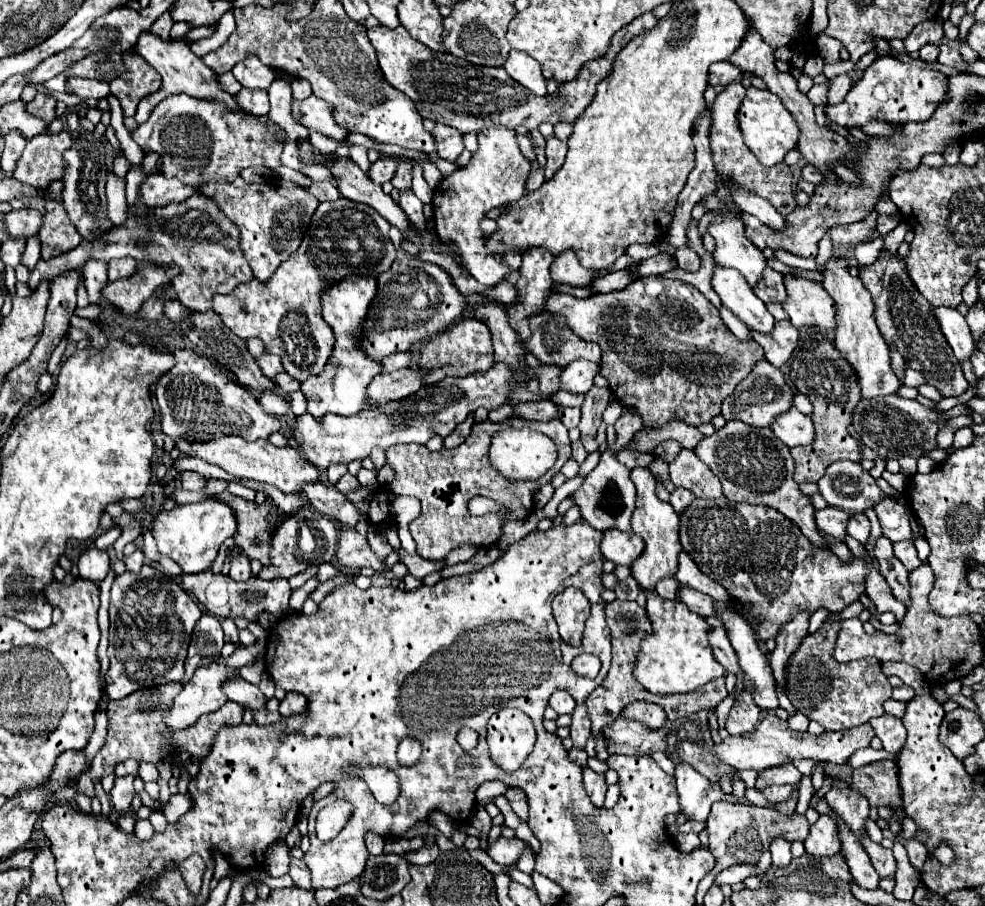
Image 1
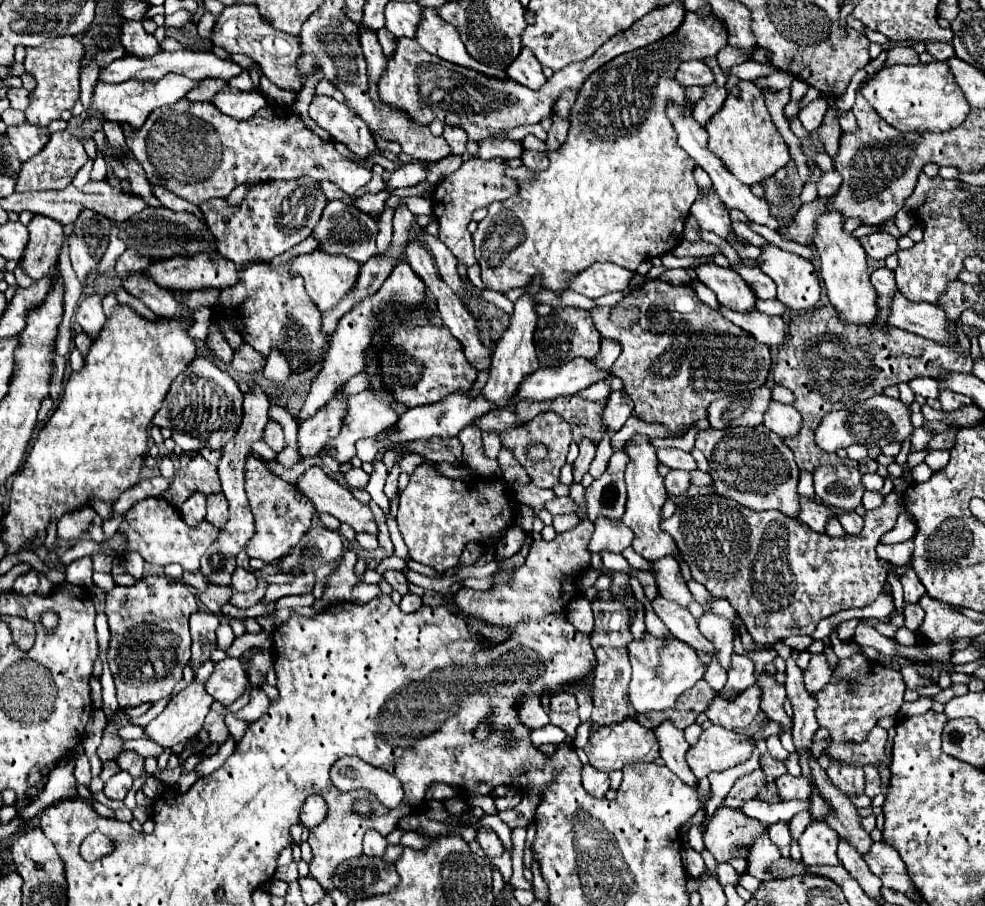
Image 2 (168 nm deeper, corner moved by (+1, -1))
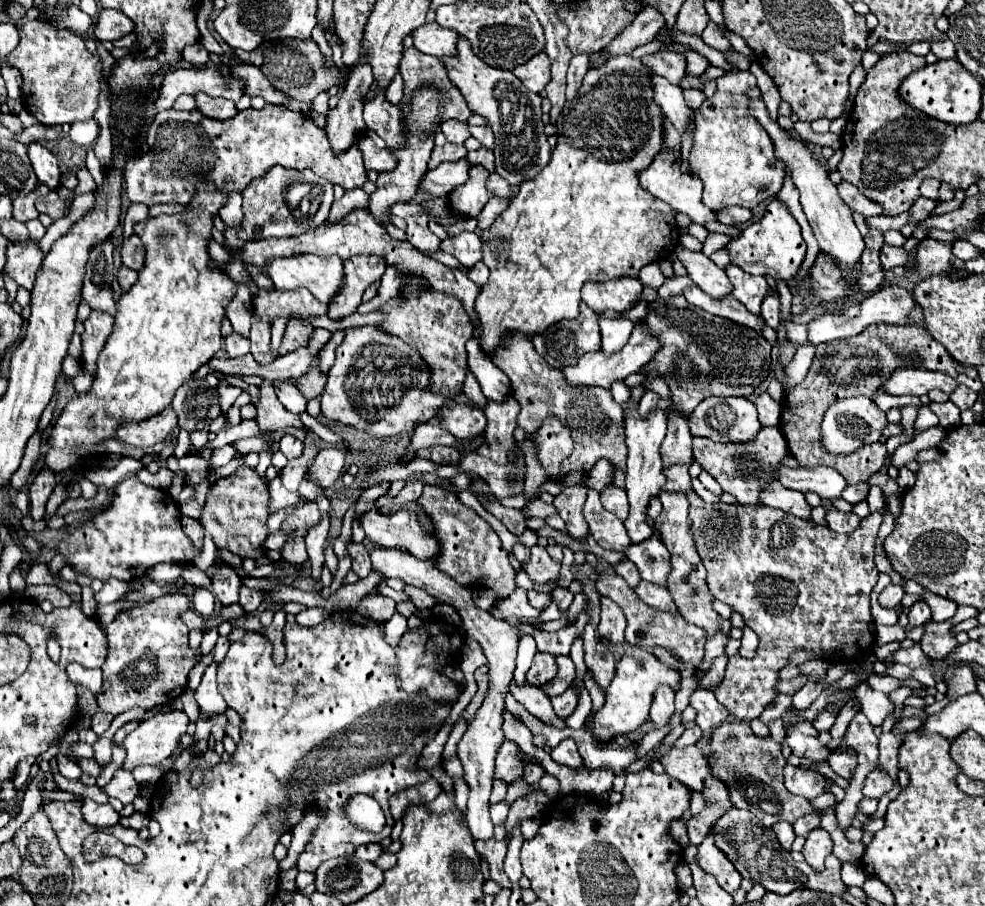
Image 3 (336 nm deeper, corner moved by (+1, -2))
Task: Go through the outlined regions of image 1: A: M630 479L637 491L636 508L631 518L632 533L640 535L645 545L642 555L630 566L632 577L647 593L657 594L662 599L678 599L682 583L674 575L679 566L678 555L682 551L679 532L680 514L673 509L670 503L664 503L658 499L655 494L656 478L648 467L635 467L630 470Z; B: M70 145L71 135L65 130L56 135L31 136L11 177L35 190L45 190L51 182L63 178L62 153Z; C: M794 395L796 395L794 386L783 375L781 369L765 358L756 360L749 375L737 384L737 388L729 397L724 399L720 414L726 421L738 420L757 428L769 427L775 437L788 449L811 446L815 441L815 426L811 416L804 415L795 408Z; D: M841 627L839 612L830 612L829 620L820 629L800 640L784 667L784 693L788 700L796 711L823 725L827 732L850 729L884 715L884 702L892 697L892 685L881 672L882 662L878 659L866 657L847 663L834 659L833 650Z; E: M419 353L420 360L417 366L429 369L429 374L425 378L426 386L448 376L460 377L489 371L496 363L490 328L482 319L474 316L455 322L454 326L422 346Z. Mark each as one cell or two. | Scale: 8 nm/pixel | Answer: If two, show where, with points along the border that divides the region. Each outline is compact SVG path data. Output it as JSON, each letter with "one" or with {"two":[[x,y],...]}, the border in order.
{"A":{"two":[[673,576],[664,578],[654,588],[656,593]]},"B":"one","C":{"two":[[794,406],[781,414],[770,425],[770,428]]},"D":"one","E":"one"}

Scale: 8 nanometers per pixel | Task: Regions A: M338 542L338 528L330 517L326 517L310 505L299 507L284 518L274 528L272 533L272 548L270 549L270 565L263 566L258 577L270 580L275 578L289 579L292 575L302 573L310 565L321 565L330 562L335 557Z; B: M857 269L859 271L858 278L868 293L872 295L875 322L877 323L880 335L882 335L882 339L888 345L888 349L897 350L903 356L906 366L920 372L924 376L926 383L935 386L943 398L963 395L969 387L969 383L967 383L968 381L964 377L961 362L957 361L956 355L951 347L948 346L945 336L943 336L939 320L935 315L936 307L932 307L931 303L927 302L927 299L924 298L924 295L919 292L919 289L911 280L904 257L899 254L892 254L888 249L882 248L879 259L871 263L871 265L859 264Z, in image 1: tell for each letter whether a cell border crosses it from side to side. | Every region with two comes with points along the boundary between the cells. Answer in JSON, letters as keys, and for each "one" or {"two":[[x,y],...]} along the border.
{"A":"one","B":"one"}

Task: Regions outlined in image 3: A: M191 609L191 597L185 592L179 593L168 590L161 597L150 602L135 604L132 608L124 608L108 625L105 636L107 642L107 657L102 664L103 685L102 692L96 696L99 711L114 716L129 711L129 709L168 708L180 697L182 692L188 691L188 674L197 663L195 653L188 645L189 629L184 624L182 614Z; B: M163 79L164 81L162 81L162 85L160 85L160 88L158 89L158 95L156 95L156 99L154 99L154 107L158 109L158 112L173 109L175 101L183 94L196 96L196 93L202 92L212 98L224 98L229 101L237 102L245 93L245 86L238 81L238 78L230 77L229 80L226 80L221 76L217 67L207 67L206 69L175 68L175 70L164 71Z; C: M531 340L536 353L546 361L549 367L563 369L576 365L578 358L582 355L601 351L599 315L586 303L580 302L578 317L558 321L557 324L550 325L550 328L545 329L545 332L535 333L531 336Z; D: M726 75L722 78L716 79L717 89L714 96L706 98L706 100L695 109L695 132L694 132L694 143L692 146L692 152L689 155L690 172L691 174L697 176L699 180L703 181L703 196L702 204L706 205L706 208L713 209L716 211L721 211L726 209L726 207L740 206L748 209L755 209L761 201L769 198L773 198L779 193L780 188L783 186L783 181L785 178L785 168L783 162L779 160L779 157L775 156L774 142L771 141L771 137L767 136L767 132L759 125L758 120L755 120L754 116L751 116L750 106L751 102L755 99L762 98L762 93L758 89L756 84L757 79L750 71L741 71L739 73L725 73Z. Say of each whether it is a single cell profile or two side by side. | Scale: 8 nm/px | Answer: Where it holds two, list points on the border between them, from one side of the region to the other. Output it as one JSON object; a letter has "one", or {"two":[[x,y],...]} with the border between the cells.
{"A":"one","B":"one","C":"one","D":"one"}

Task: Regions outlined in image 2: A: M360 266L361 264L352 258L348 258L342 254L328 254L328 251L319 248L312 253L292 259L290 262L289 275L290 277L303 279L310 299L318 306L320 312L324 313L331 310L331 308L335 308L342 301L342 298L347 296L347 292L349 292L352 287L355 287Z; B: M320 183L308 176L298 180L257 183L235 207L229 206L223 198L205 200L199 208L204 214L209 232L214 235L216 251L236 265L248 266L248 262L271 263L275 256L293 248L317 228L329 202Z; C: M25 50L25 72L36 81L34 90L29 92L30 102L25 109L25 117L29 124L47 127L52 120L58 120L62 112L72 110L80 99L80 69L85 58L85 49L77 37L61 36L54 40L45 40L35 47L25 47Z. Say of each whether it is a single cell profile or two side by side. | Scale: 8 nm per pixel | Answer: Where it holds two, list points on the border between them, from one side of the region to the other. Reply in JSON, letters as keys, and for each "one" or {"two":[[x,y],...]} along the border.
{"A":"one","B":"one","C":"one"}

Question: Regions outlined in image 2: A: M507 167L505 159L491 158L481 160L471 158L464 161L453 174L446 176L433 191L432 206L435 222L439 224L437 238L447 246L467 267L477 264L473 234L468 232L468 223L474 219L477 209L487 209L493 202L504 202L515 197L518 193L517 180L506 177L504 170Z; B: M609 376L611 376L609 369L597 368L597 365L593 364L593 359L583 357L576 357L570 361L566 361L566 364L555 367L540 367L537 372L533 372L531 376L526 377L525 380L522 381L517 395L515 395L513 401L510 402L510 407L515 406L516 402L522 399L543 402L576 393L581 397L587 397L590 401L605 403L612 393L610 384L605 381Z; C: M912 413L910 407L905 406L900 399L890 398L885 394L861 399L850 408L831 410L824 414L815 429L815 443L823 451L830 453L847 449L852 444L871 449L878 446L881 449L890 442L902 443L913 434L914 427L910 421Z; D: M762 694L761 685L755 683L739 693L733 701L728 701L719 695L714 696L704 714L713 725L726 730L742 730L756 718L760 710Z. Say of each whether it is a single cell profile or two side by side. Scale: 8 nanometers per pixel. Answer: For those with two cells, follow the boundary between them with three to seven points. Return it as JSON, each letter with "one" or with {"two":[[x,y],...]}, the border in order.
{"A":"one","B":{"two":[[604,380],[602,379],[577,392]]},"C":"one","D":"one"}

